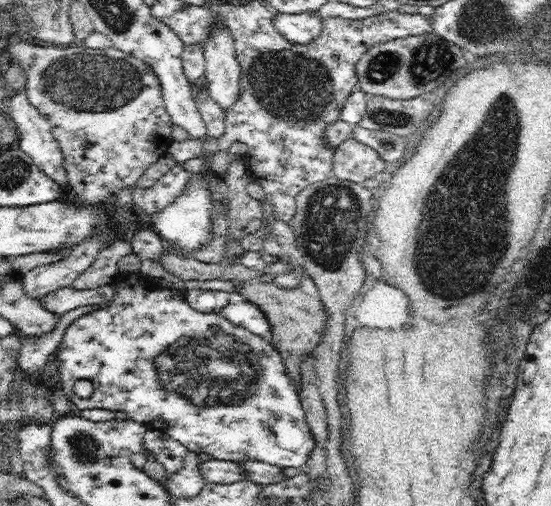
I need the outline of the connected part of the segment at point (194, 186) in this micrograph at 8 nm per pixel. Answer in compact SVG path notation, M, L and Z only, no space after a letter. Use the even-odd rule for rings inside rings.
M207 179L192 181L184 195L180 196L172 205L168 205L162 213L151 220L156 232L160 234L162 239L171 241L180 254L186 253L186 250L198 249L200 245L210 241L209 215L211 201L207 187L205 187L206 182Z

